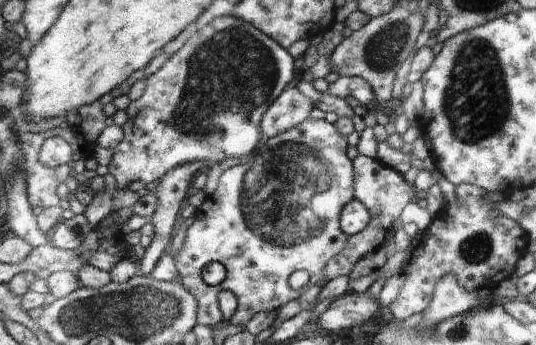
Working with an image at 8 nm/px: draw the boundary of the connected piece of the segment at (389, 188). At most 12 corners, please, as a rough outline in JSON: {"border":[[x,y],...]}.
{"border":[[353,154],[353,196],[369,224],[324,266],[327,281],[384,245],[410,201],[404,176]]}

